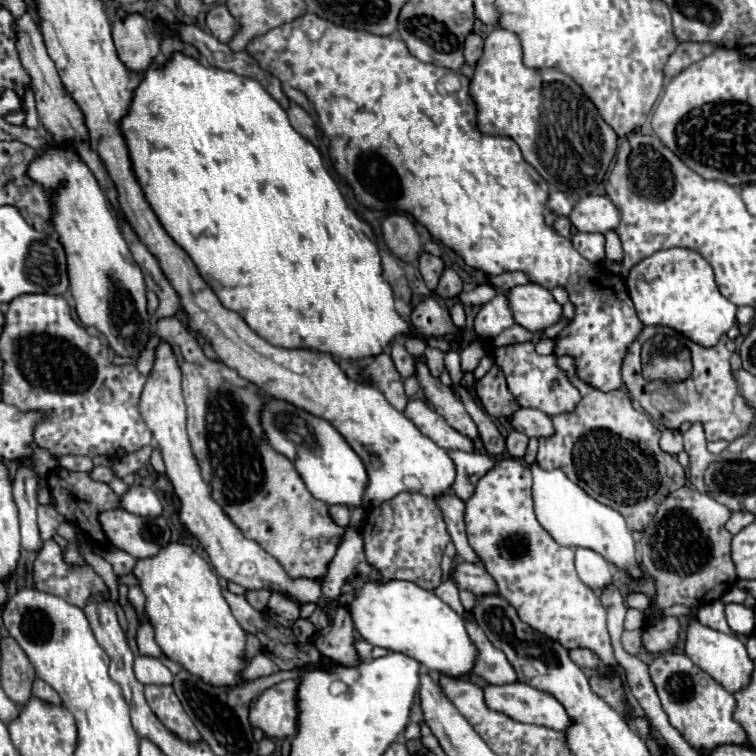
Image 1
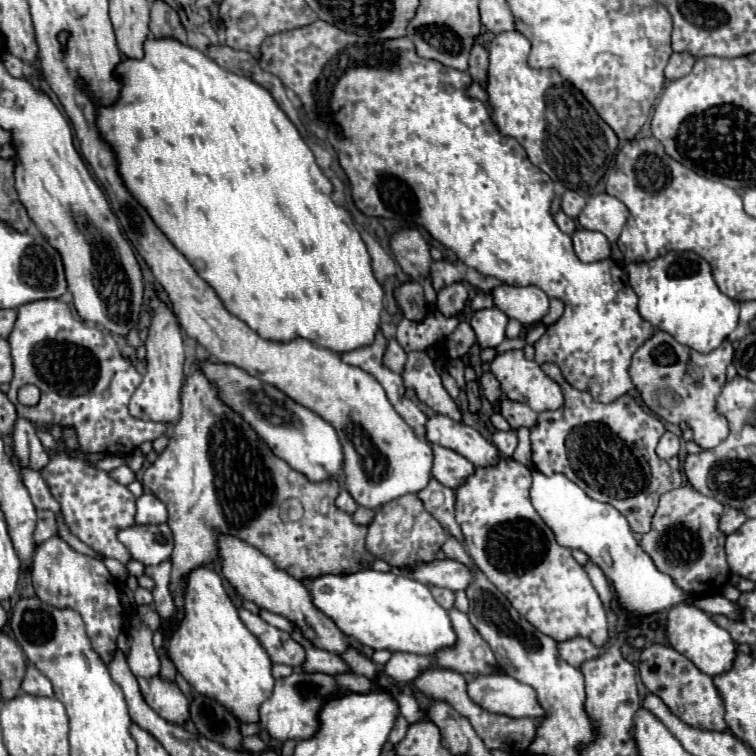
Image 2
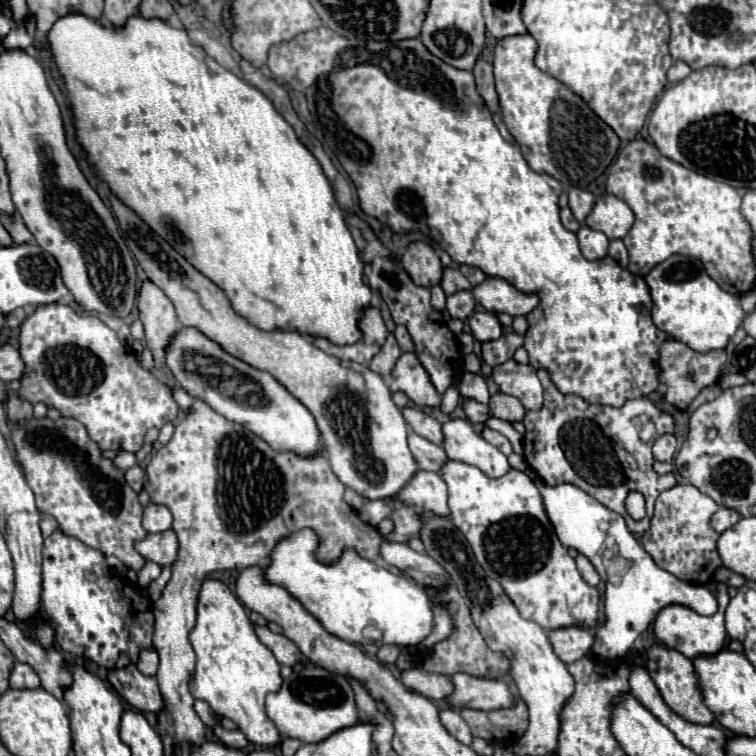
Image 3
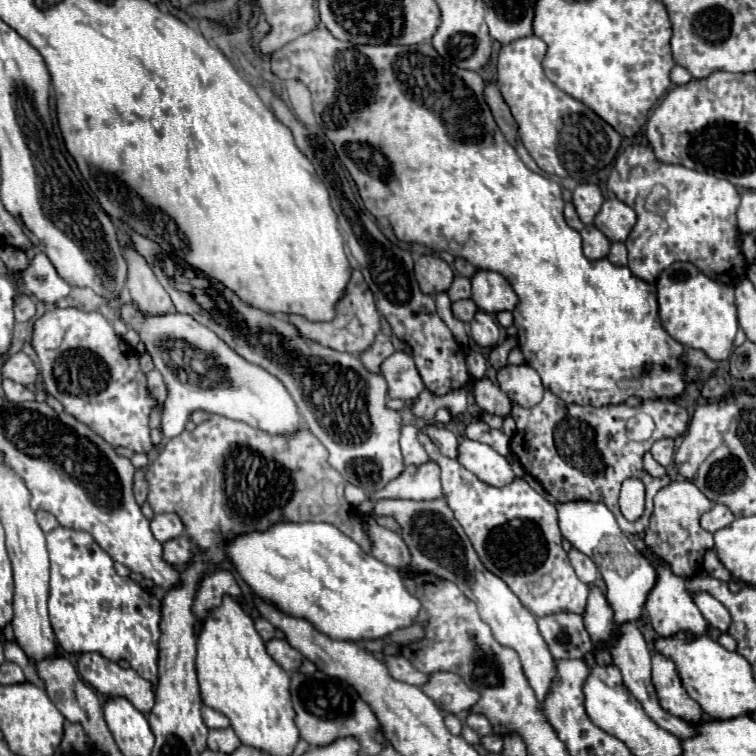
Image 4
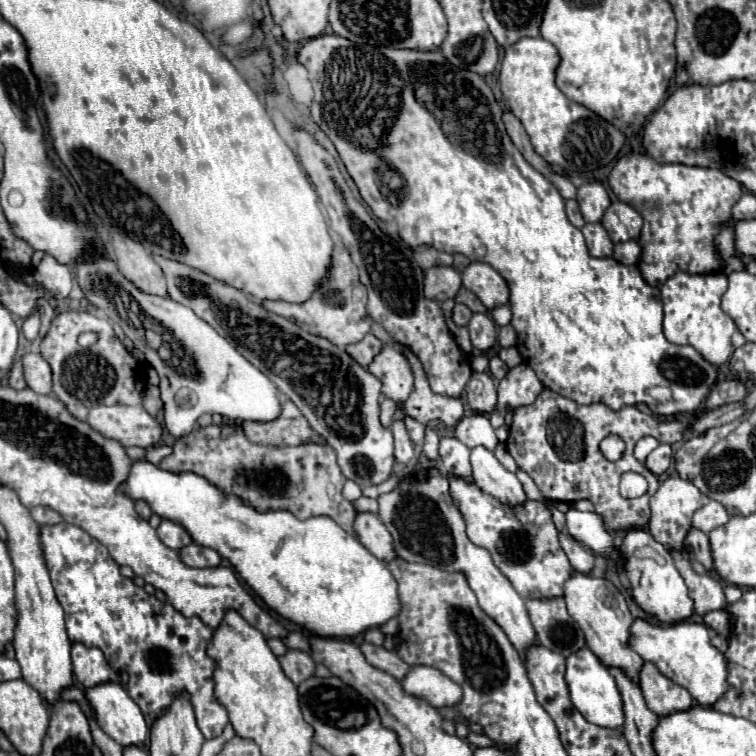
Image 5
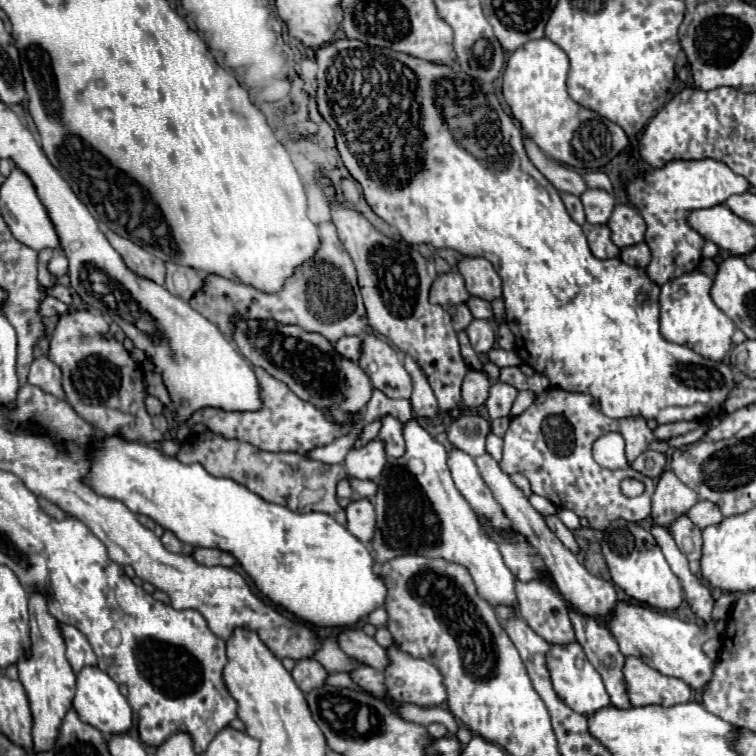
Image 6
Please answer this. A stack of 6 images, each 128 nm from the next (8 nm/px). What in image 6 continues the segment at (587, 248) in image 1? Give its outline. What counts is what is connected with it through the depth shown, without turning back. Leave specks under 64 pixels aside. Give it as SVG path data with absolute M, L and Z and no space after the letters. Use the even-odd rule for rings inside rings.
M584 224L584 234L588 238L590 250L596 258L616 258L620 256L620 248L612 244L610 240L610 228L608 226L594 226L594 224Z

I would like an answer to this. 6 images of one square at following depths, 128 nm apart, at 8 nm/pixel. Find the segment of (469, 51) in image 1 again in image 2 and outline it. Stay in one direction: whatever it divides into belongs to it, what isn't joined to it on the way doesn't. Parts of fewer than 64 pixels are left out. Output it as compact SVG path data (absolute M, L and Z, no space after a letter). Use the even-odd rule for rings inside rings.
M474 44L472 54L470 54L470 76L474 82L478 82L482 88L486 88L486 74L488 74L488 50L482 48L480 44Z

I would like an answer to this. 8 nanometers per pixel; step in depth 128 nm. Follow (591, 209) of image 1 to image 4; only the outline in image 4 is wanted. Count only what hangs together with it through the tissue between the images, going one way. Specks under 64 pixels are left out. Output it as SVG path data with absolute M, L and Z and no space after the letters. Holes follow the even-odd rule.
M608 198L594 218L594 226L600 228L600 232L604 232L610 242L624 242L634 224L636 212L618 198Z

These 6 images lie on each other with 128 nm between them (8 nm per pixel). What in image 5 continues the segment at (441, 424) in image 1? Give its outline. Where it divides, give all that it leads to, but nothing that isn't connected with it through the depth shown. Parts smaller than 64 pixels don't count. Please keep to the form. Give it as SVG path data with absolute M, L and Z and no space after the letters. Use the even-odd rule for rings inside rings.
M482 446L474 448L470 462L472 462L476 486L482 492L494 496L496 500L500 500L502 504L508 504L508 506L524 504L526 494L524 494L520 480L516 478L516 474L508 472L490 450L486 450Z

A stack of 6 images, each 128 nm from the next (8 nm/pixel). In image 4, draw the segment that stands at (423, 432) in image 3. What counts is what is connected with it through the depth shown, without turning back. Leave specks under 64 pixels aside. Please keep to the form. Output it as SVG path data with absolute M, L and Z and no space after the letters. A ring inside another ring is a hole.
M430 426L430 428L426 428L426 434L430 436L430 440L438 446L438 450L444 456L448 456L448 458L458 456L458 438L454 436L452 430L448 430L446 426Z

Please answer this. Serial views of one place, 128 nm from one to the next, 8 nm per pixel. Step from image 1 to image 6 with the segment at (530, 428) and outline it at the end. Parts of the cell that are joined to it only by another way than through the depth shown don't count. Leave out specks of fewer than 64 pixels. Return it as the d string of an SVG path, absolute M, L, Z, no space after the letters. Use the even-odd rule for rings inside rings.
M470 370L462 384L462 402L468 408L480 408L488 398L488 388L490 388L488 376L484 372Z

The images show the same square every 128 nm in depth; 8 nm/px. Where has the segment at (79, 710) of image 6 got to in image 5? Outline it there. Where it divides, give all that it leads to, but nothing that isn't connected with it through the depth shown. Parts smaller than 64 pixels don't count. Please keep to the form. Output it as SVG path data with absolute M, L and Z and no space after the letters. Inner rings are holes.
M102 682L92 688L84 688L84 696L90 704L92 716L98 722L98 726L114 738L120 746L130 746L130 744L142 744L148 736L148 726L146 720L140 712L140 708L134 704L134 700L128 696L128 692L120 686L120 682Z

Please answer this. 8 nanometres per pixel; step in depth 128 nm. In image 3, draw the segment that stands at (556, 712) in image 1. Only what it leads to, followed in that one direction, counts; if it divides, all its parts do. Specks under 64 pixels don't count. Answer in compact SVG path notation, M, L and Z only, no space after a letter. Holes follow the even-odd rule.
M452 674L454 692L446 698L446 704L452 710L474 708L474 710L498 710L510 708L516 704L516 694L510 688L508 680L488 680L474 678L470 674Z

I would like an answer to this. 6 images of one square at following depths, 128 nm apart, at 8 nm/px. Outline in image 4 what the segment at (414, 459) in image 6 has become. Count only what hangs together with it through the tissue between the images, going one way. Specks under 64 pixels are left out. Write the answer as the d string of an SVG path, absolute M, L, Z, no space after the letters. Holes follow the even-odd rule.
M446 498L436 500L378 500L376 502L376 514L380 516L392 516L400 526L400 536L406 542L410 550L410 570L418 572L430 572L444 580L454 582L472 602L478 606L480 618L490 624L494 638L506 646L518 652L524 674L534 688L538 700L544 700L552 678L556 676L554 658L538 630L536 616L524 608L524 604L518 600L518 596L506 586L502 578L488 572L484 564L480 562L478 554L474 552L466 532L454 518L450 506L446 504Z

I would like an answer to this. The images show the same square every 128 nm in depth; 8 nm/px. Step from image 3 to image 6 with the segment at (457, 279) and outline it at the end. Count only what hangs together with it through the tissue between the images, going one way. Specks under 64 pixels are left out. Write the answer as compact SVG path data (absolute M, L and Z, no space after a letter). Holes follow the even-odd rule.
M472 296L472 298L466 302L466 306L470 308L470 312L472 312L472 316L474 316L474 318L488 320L490 324L494 324L492 306L490 306L490 302L488 302L488 300L482 300L482 298L476 298L476 296Z

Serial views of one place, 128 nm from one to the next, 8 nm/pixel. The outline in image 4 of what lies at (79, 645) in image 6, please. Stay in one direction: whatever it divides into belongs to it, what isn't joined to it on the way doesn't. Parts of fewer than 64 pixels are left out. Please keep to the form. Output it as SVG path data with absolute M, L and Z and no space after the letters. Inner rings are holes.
M98 652L82 654L78 658L78 674L100 694L126 696L142 714L148 714L154 706L150 682L138 676L132 668L124 670L116 662L104 660Z

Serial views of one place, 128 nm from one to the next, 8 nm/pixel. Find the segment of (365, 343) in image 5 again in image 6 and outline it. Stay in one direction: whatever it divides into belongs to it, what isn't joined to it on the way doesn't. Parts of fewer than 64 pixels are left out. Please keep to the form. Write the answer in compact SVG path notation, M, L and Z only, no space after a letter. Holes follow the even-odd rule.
M344 336L334 344L336 352L340 352L340 356L344 356L344 358L348 358L352 362L358 362L360 346L362 346L362 338L360 336Z

